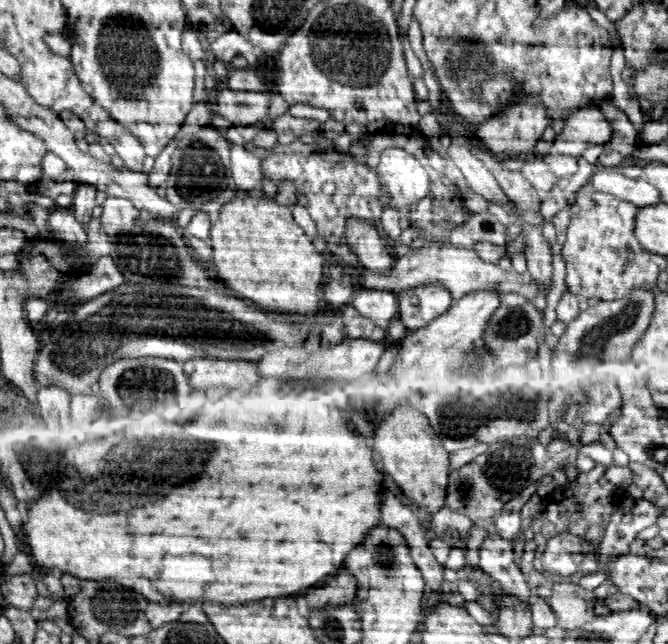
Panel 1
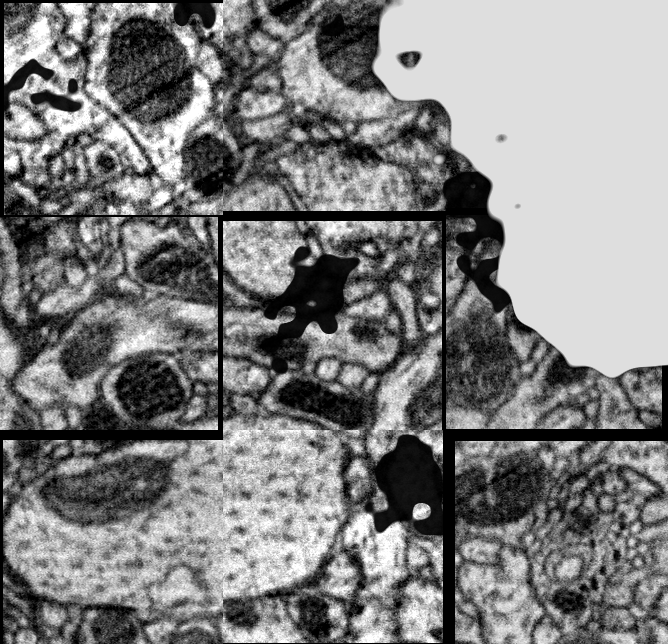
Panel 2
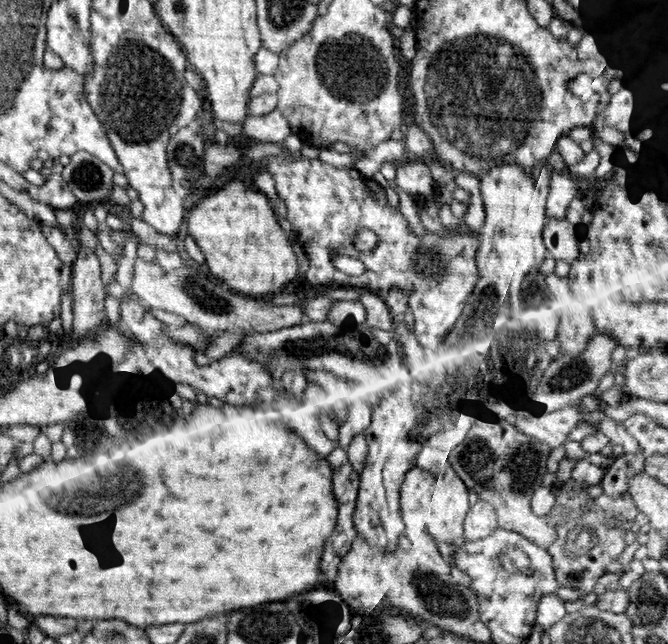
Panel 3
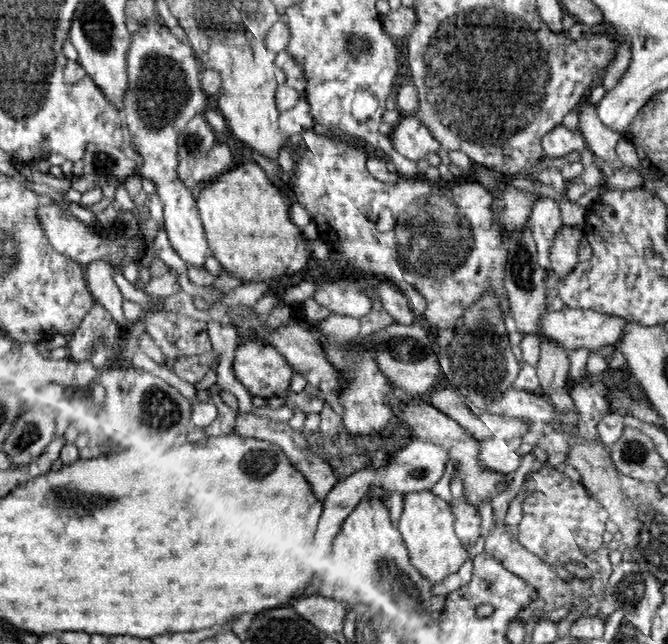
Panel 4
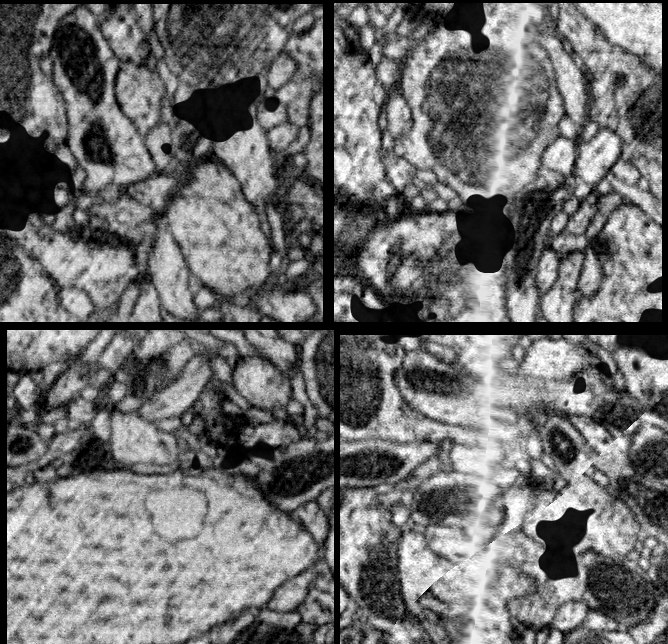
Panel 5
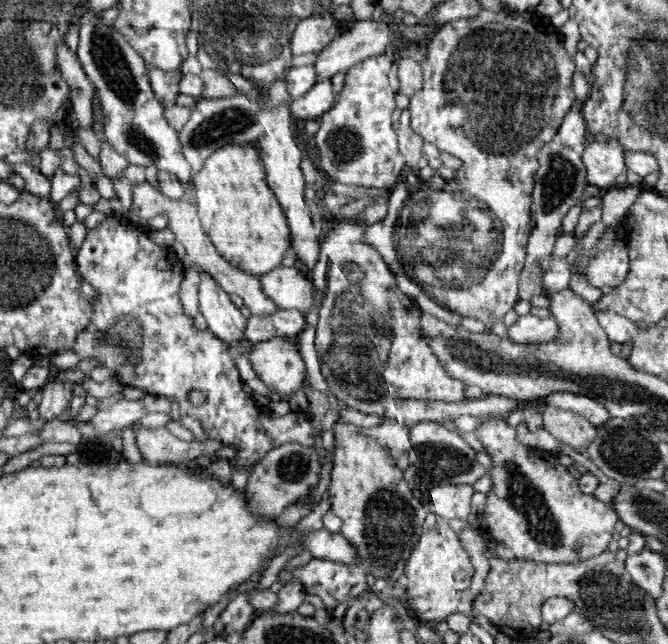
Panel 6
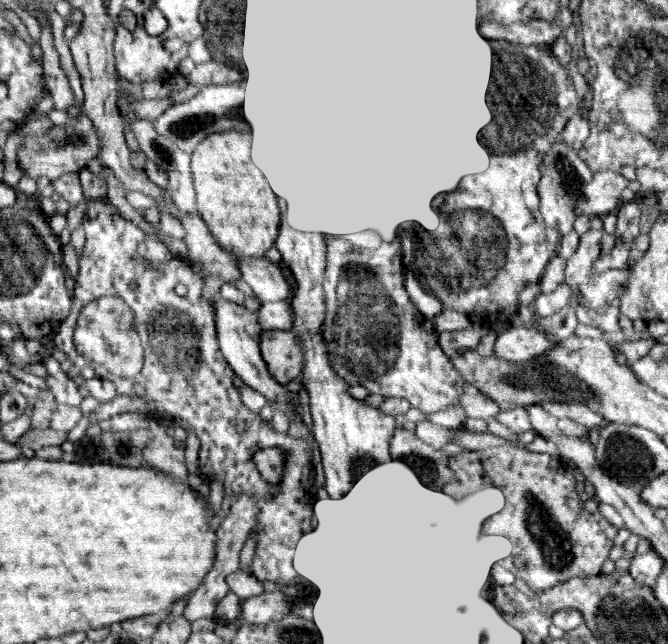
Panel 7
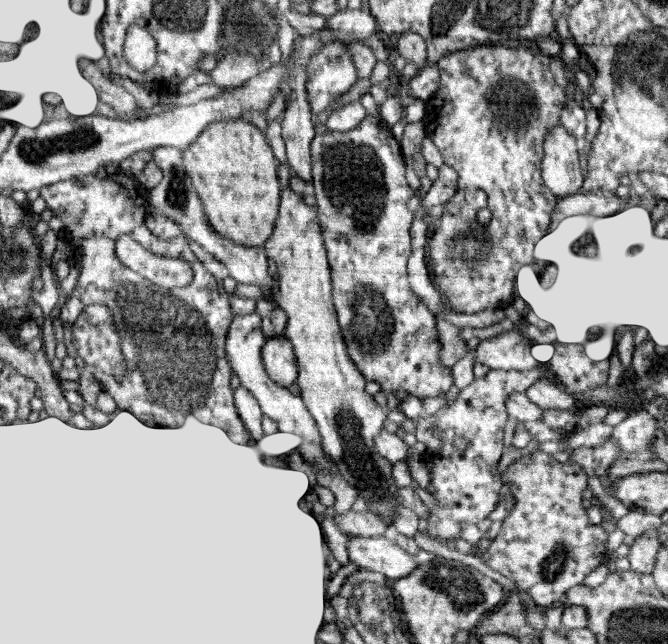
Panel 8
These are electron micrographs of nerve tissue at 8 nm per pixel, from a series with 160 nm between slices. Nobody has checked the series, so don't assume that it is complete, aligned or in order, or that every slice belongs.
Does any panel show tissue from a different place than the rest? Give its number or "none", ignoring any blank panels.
none

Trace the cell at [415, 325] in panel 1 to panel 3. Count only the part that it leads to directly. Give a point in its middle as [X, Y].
[327, 206]

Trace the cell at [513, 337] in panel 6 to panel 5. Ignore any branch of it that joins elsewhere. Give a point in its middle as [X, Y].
[553, 359]

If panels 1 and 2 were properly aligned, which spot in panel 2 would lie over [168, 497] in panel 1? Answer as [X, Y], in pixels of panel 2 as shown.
[164, 508]

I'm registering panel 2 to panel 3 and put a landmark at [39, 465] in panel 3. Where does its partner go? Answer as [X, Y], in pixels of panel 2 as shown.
[55, 460]

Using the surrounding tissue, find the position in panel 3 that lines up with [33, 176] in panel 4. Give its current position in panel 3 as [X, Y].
[19, 183]

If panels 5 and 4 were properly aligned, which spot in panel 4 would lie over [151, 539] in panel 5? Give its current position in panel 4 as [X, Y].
[171, 526]

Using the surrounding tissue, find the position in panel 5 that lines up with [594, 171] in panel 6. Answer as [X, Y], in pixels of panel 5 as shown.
[582, 186]

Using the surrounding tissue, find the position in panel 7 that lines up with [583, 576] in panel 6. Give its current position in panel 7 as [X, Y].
[587, 586]

